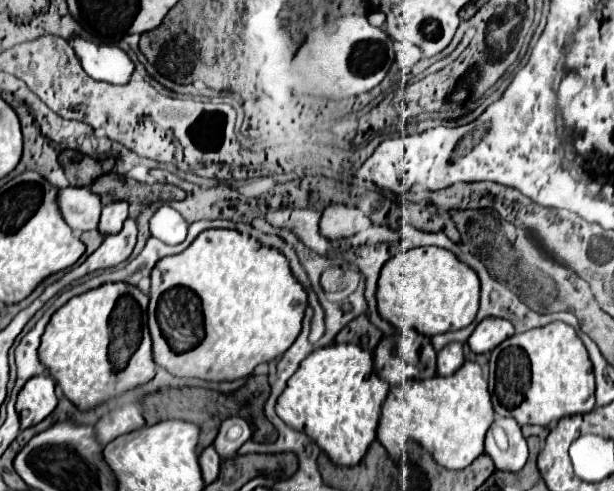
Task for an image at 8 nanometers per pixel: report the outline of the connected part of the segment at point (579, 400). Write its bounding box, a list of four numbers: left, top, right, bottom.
[509,322,595,426]

